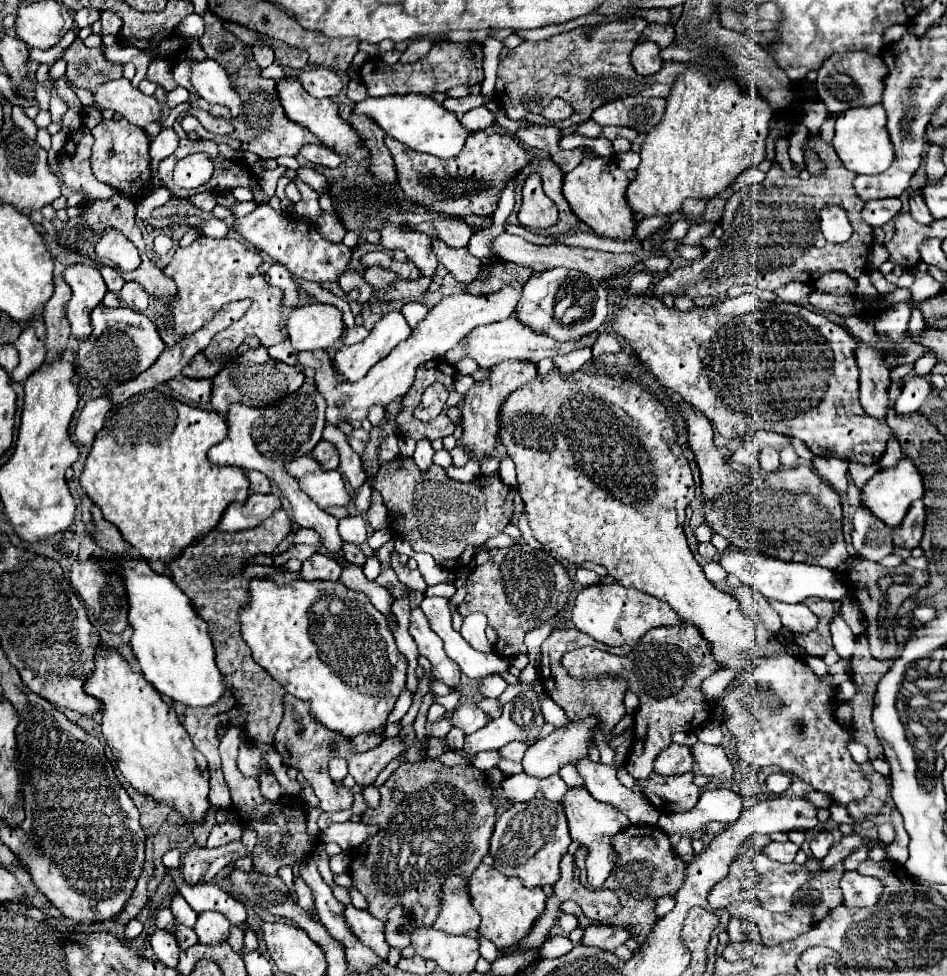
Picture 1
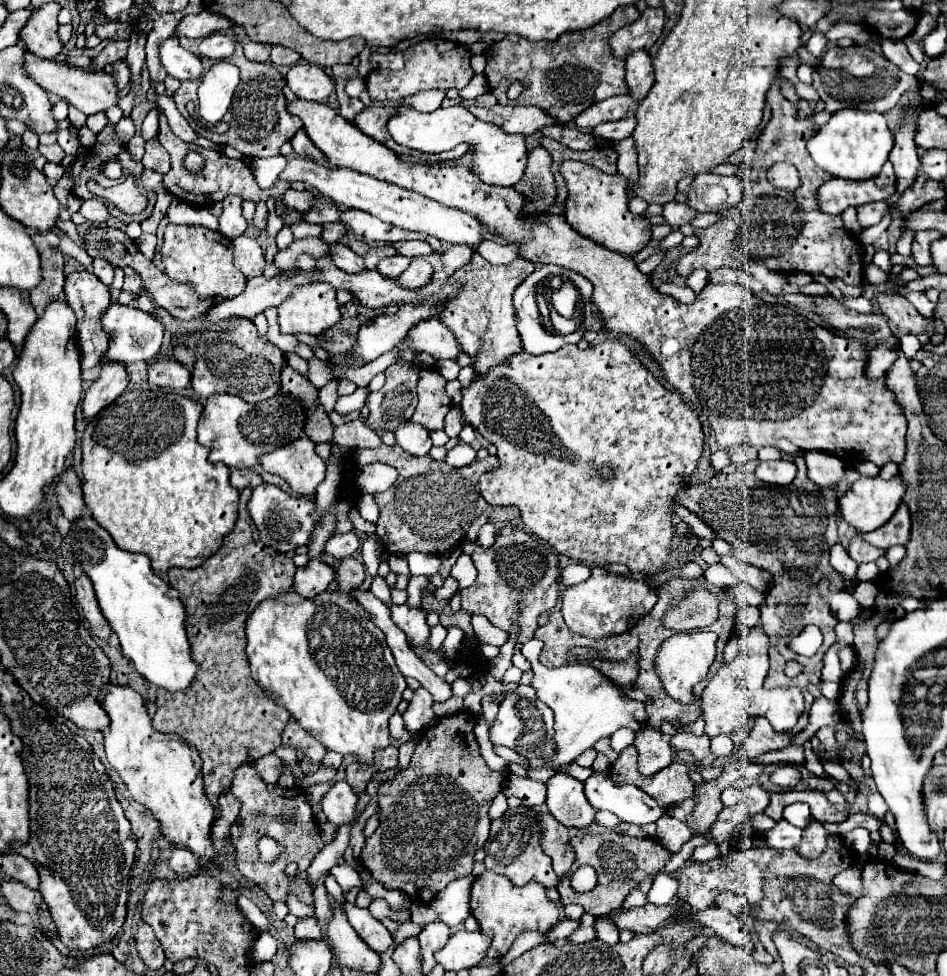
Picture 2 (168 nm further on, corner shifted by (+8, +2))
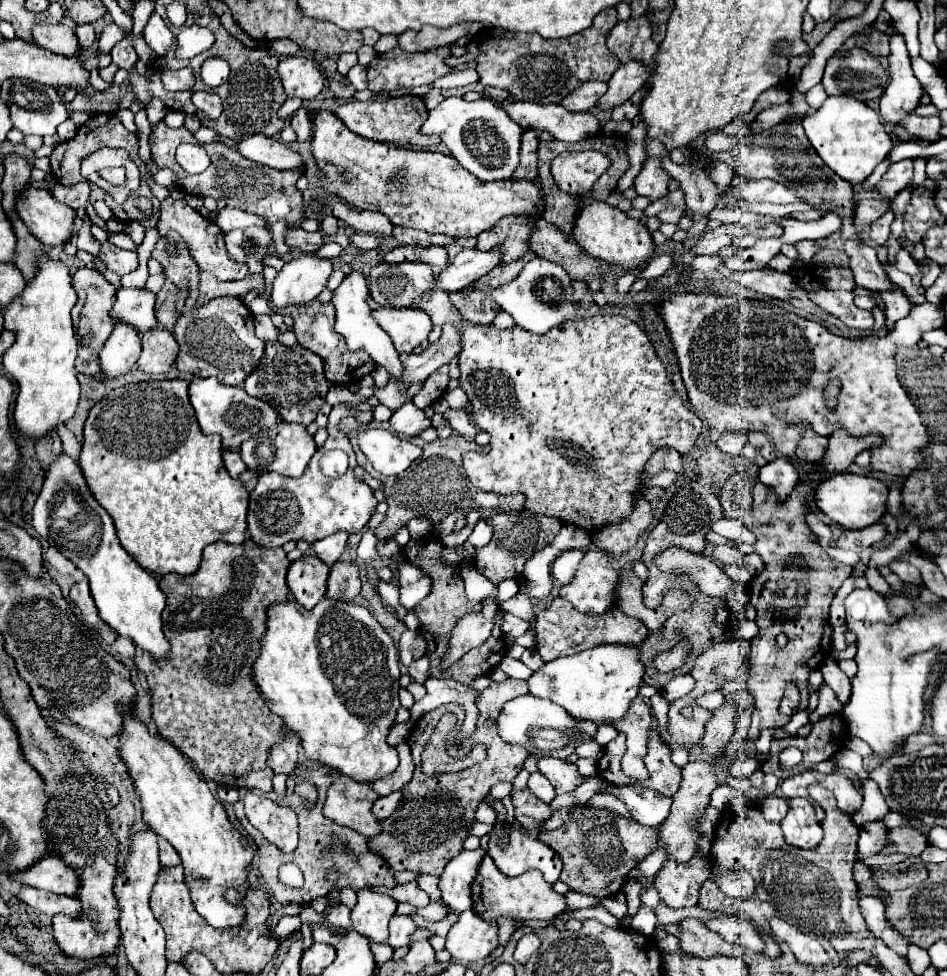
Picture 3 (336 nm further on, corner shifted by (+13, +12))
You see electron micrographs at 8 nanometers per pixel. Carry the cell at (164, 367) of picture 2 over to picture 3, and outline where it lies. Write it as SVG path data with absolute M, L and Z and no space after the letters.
M165 329L149 331L149 335L141 335L141 345L143 345L143 351L141 351L141 357L137 359L137 367L143 373L161 375L175 365L179 345L169 331Z

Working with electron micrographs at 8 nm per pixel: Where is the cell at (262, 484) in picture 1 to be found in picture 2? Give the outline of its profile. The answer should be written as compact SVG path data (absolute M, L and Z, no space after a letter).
M234 469L230 473L230 483L236 489L244 489L244 487L258 487L262 483L262 477L254 471L254 469Z

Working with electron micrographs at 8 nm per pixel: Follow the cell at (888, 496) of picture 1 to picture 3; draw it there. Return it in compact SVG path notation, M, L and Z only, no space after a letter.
M839 473L825 479L815 491L815 503L819 509L839 523L845 529L863 529L877 523L887 511L887 485L879 479L867 475L853 475L853 473Z

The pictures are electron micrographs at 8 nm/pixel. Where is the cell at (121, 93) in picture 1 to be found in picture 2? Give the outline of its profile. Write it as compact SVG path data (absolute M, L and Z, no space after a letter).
M30 51L24 53L24 71L42 89L46 89L48 93L54 93L60 99L72 103L74 107L78 107L86 115L94 115L98 111L106 111L112 105L116 105L116 101L118 101L118 97L116 97L118 89L114 85L114 79L108 73L90 73L90 71L80 69L80 67L68 67L66 63L60 63L60 61L36 57Z

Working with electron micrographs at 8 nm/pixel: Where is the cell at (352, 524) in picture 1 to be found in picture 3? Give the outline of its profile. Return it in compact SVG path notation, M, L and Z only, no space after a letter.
M337 531L325 539L319 539L313 549L317 553L317 557L321 557L327 565L333 565L335 561L339 561L345 545L347 545L347 537L349 533L347 531Z

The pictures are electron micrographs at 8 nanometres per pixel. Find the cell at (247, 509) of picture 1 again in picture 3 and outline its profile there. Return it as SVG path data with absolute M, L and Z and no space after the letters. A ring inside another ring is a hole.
M347 403L335 405L329 413L327 431L329 439L323 447L317 449L317 453L311 459L311 465L307 467L305 475L301 479L289 479L279 473L263 473L259 475L257 487L249 495L249 513L247 513L247 529L251 537L257 537L257 545L261 547L281 547L287 541L299 541L305 539L309 543L315 543L339 529L345 529L349 533L359 533L367 521L371 519L377 499L373 497L373 491L369 485L359 481L353 473L355 463L355 451L349 445L349 437L345 431L339 429L339 421L343 417L355 417L361 425L371 423L369 411L355 411L349 409ZM331 449L343 449L349 455L349 469L345 475L337 479L329 479L323 475L319 461L325 455L325 451Z

